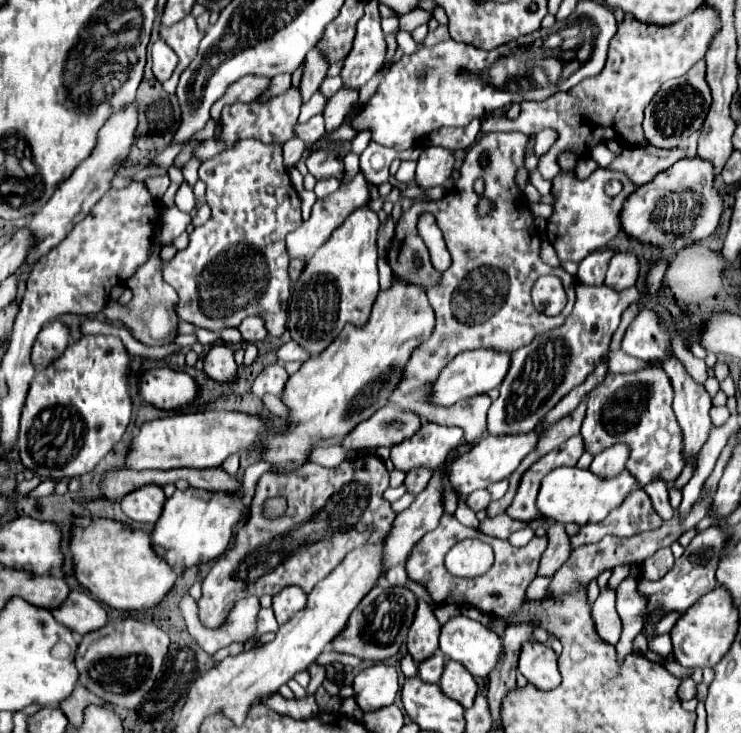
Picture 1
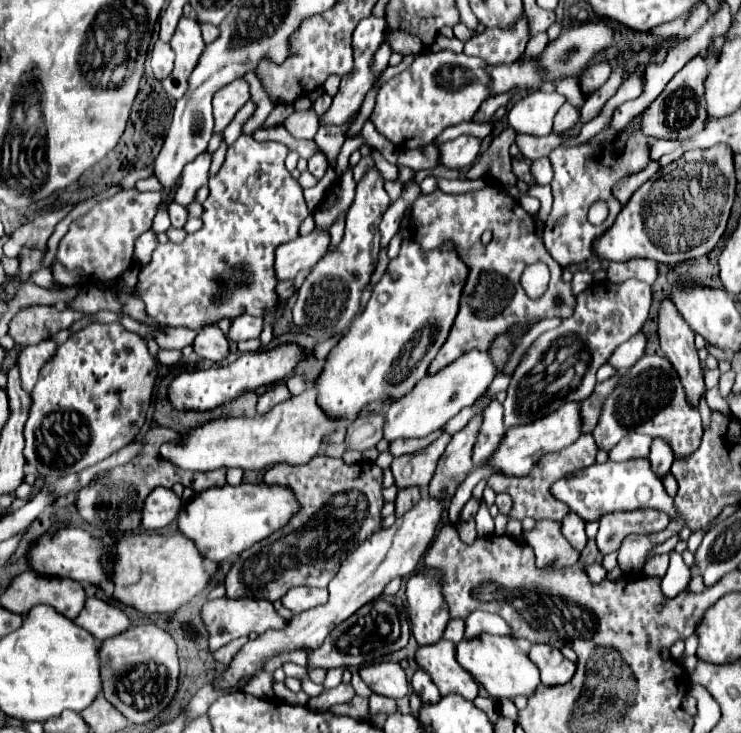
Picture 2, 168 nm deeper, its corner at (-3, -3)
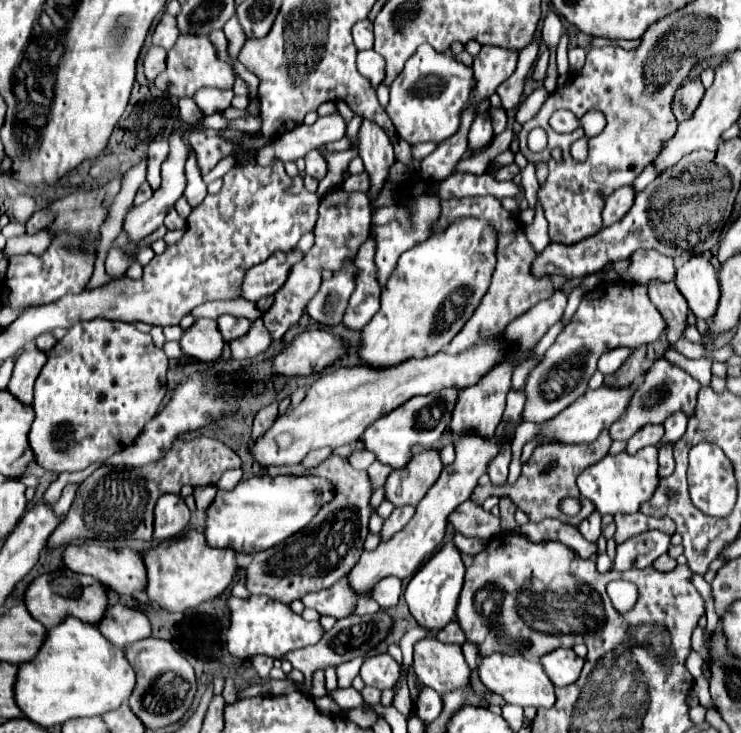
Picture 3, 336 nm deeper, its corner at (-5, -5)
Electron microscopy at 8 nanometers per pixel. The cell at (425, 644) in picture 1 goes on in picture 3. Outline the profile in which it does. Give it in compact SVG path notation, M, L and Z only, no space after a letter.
M453 540L445 542L409 580L405 588L405 600L409 604L409 610L413 618L431 630L439 630L445 624L449 624L455 618L455 608L459 600L459 592L463 586L463 576L465 576L465 566L461 560L459 548L453 544Z

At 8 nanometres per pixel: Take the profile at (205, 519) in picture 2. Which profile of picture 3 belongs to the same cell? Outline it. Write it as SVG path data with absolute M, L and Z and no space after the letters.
M255 476L239 482L229 492L217 492L215 502L207 510L205 538L215 548L235 548L237 552L257 554L293 536L313 516L321 504L333 500L333 484L317 476Z

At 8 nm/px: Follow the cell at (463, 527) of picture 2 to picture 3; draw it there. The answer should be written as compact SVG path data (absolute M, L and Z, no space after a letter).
M459 532L455 534L455 544L457 544L457 548L463 554L469 554L469 556L475 556L477 552L481 552L485 548L483 540L479 540L479 538L467 538L467 536L461 536Z

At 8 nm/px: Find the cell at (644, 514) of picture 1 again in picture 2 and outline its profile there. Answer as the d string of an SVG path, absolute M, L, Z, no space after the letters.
M659 510L611 512L599 520L596 544L599 551L607 555L617 551L627 535L655 534L659 530L665 530L667 524L667 514L659 514Z

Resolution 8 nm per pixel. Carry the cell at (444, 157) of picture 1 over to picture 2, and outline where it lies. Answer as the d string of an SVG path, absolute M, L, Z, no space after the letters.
M459 136L451 142L439 144L439 166L451 170L469 168L479 156L479 140L471 136Z

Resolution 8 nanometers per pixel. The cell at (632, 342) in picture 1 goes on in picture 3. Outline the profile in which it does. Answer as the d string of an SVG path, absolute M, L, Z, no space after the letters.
M615 348L613 352L605 352L605 356L601 356L601 360L597 362L597 370L603 372L605 376L615 372L629 356L629 348Z

